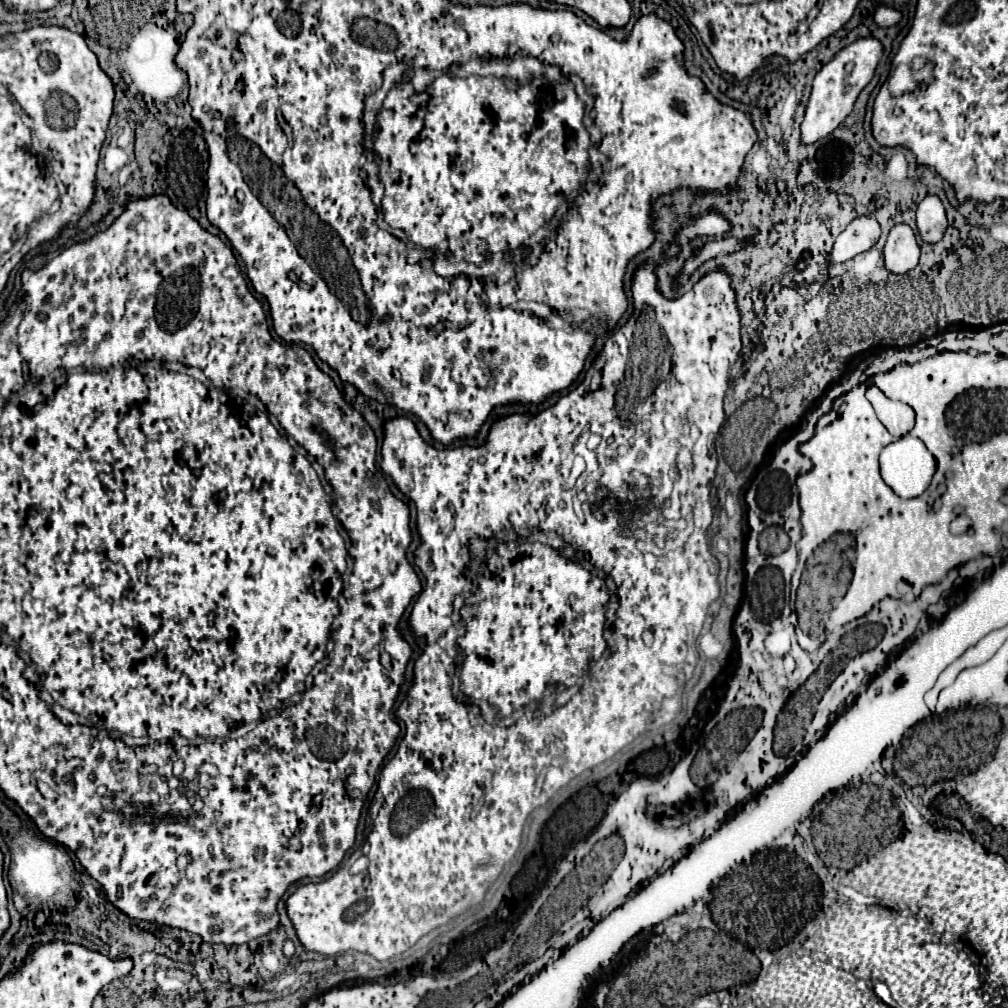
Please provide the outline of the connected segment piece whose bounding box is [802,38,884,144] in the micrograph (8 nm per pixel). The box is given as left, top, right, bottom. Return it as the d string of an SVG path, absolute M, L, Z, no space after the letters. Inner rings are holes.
M860 38L860 40L852 42L850 46L842 48L828 64L822 66L822 70L814 76L812 96L810 96L806 116L802 122L802 142L804 144L812 144L812 142L828 136L852 112L858 94L874 78L882 52L884 52L884 46L880 44L880 40Z

